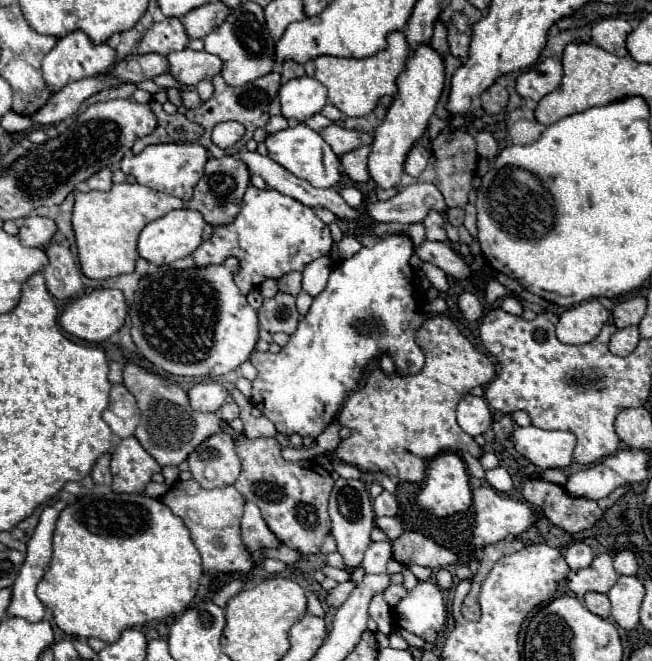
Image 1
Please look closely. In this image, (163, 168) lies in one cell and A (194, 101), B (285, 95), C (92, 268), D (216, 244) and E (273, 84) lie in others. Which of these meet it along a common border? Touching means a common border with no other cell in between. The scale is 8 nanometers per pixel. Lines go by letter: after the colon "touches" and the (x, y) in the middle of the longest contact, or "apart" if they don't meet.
A: apart
B: apart
C: touches (161, 191)
D: apart
E: touches (203, 146)

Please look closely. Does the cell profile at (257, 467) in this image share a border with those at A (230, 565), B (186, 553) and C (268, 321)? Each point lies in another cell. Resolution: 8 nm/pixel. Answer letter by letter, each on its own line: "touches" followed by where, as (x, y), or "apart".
A: touches (239, 492)
B: apart
C: apart

